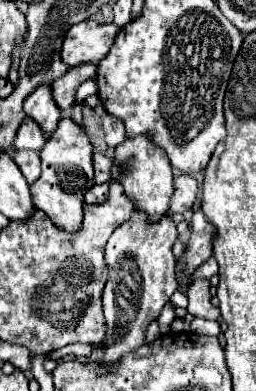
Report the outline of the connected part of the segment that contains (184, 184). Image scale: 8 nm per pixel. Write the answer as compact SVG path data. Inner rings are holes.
M181 173L175 177L175 193L171 197L171 213L187 213L193 209L195 201L197 201L197 181L187 175L187 173Z

